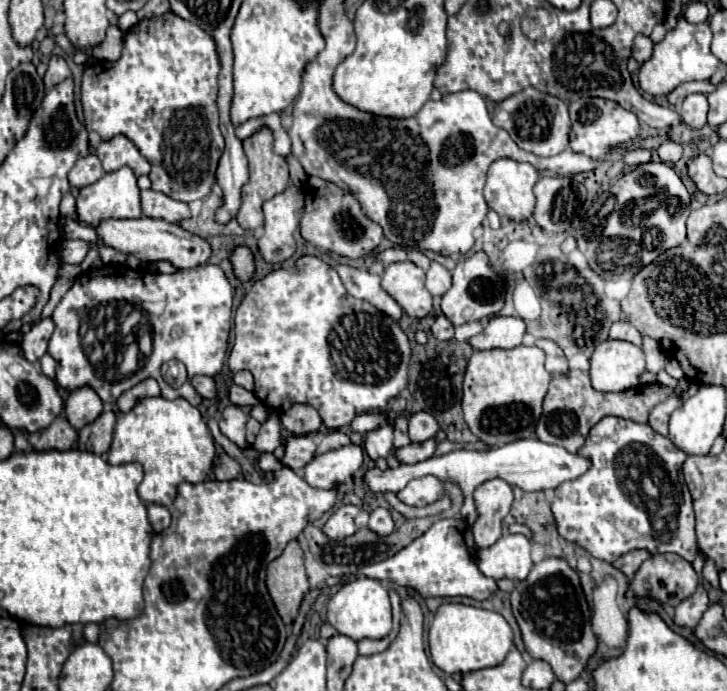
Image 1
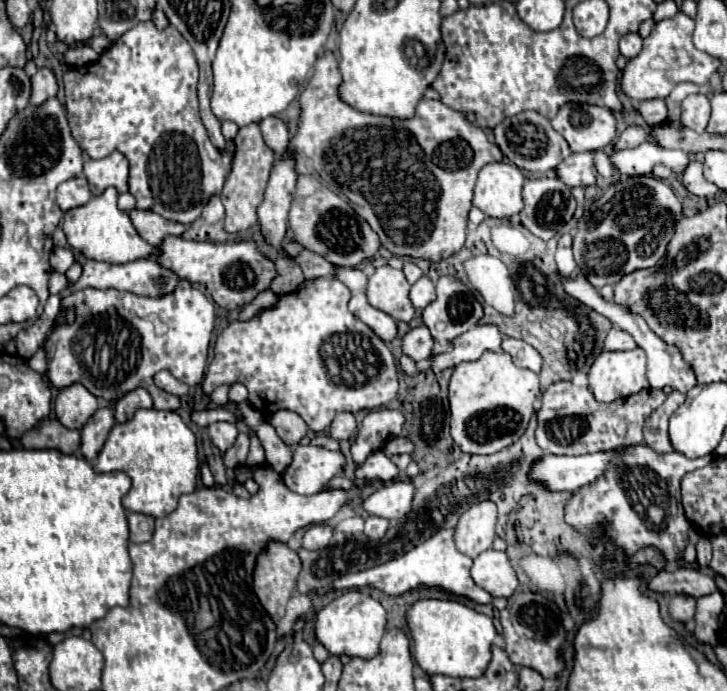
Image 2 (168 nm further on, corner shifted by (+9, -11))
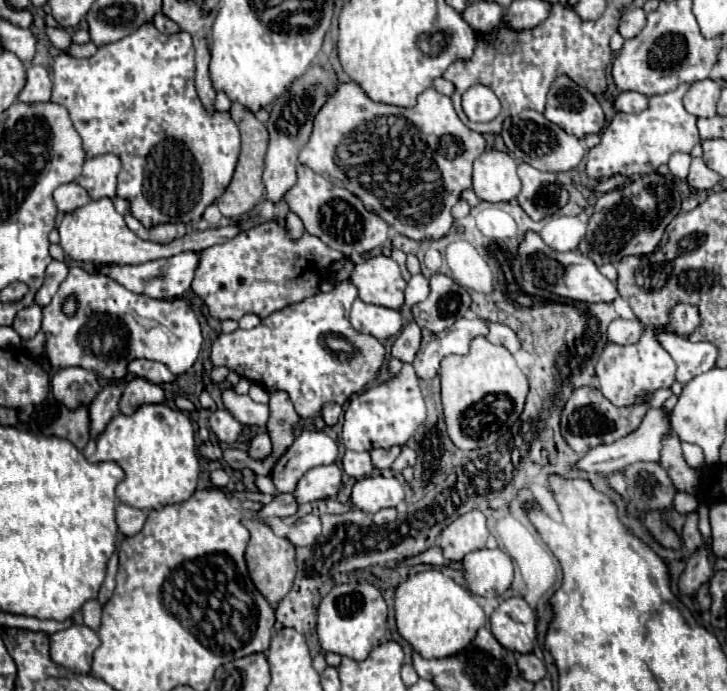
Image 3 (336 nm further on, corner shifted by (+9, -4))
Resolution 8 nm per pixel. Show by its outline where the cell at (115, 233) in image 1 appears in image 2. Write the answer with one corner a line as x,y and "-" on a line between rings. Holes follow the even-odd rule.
167,235
159,245
159,255
151,257
161,267
173,271
177,277
191,283
205,283
213,301
225,309
235,309
243,303
249,303
257,293
269,289
271,279
275,277
275,265
265,255
261,255
253,241
239,243
197,243
185,241
183,237

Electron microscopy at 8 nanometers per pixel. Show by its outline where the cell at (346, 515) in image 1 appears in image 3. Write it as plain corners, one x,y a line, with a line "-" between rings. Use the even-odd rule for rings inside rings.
307,514
303,518
299,518
287,532
287,540
293,546
311,546
315,542
315,536
319,536
321,532
321,524
319,524
319,516
315,514

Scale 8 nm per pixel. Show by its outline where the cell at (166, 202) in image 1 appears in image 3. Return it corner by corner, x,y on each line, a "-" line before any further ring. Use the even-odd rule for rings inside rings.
125,214
125,224
139,238
149,240
149,242
157,242
157,244
169,244
175,238
185,236
183,224
161,224
161,226
155,226
155,228
143,228
143,224
139,224
139,220
135,220
131,214

